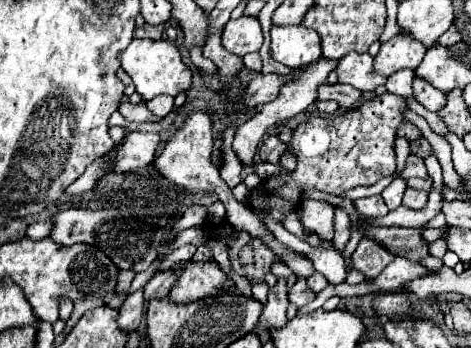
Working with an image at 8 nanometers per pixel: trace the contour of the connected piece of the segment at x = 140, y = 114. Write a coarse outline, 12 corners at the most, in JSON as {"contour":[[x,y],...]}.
{"contour":[[125,101],[119,111],[129,121],[159,121],[145,105]]}

